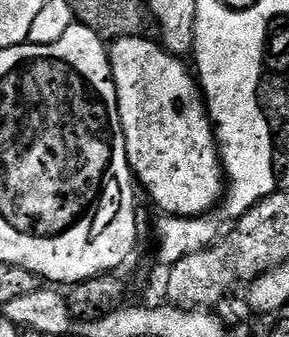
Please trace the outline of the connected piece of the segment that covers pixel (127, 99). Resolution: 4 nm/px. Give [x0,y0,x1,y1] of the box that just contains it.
[109,36,225,216]

